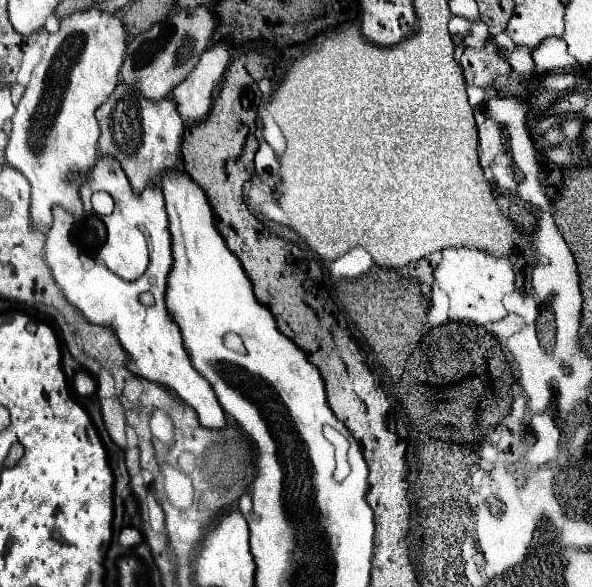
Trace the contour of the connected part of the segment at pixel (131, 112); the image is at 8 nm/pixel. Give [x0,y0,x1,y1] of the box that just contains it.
[95,83,185,193]

